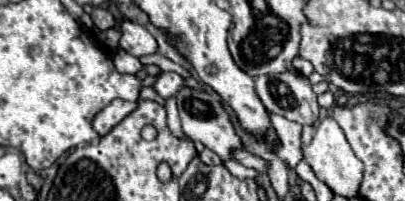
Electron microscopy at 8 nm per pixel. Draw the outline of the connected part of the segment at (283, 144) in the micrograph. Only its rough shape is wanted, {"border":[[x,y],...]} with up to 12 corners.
{"border":[[268,113],[278,157],[292,169],[302,159],[302,125]]}

